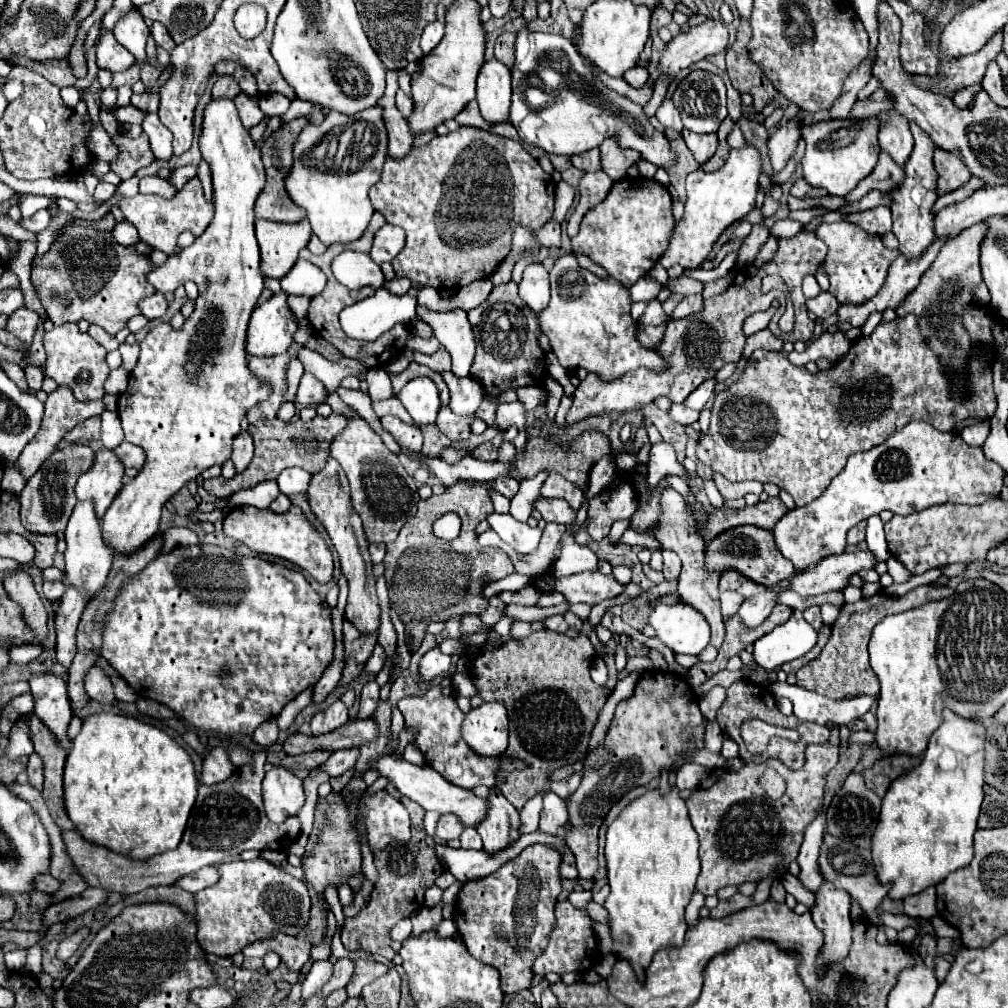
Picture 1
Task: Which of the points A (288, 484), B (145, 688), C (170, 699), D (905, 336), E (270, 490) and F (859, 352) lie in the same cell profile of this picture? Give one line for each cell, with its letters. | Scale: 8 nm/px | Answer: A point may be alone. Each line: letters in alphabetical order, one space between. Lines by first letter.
A
B C
D F
E

